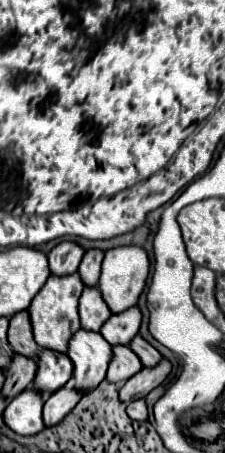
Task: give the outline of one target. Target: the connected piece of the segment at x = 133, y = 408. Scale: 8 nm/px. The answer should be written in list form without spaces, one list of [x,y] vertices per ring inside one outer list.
[[[144,398],[142,400],[134,400],[134,402],[128,404],[128,416],[132,420],[146,420],[148,418],[148,408],[146,408]]]

